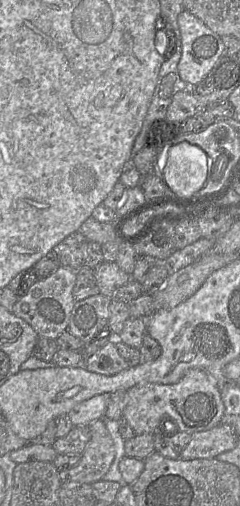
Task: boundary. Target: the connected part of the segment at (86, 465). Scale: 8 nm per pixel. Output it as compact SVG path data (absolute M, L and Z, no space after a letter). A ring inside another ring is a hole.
M106 418L94 421L89 428L90 441L79 463L70 469L59 471L61 483L93 484L103 480L104 475L109 471L115 459L116 450L107 428Z

